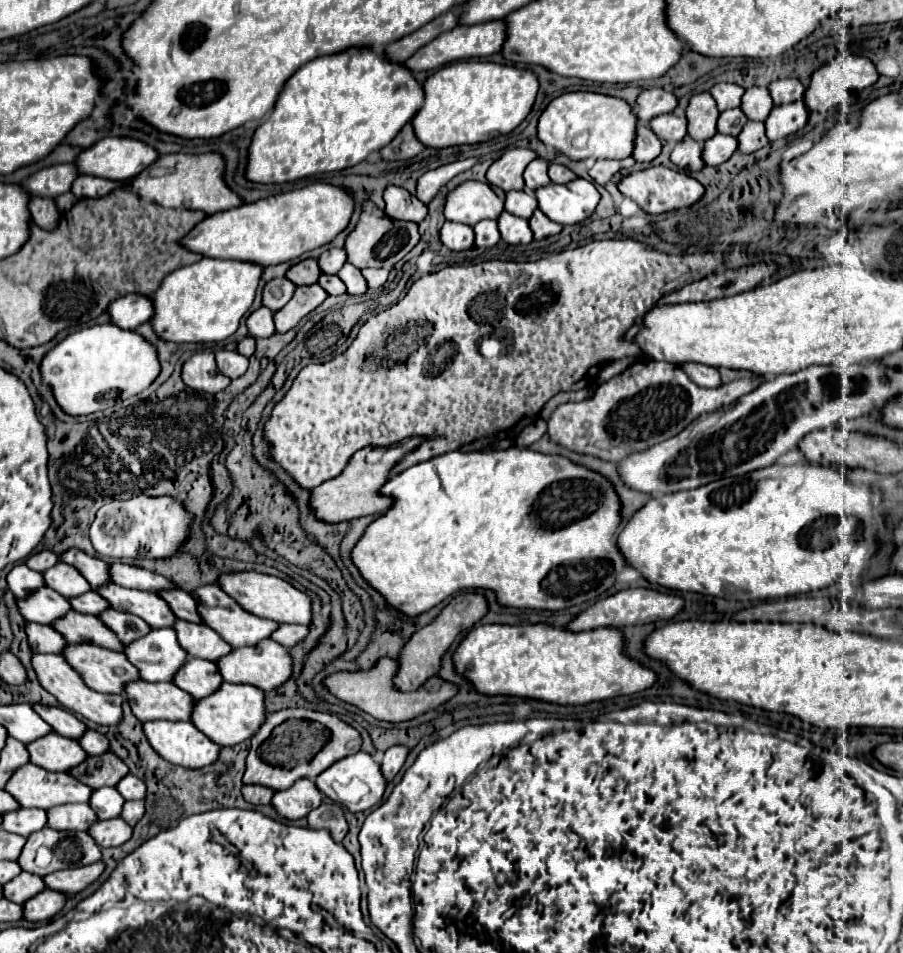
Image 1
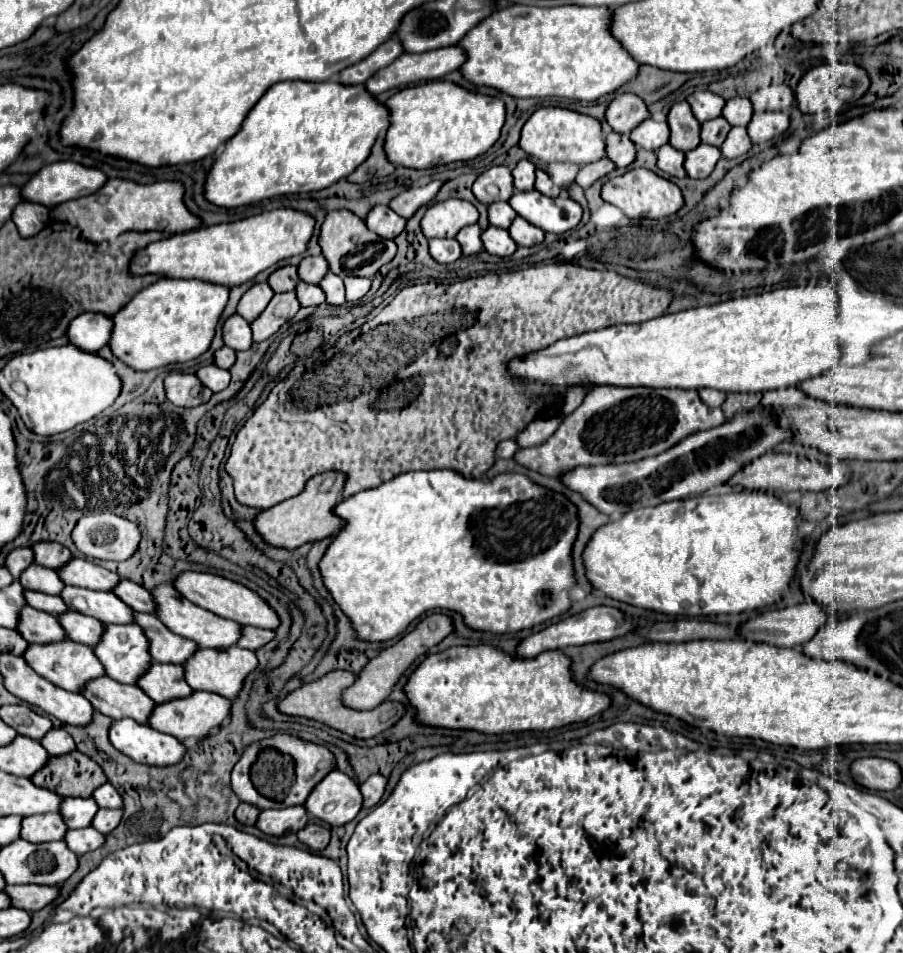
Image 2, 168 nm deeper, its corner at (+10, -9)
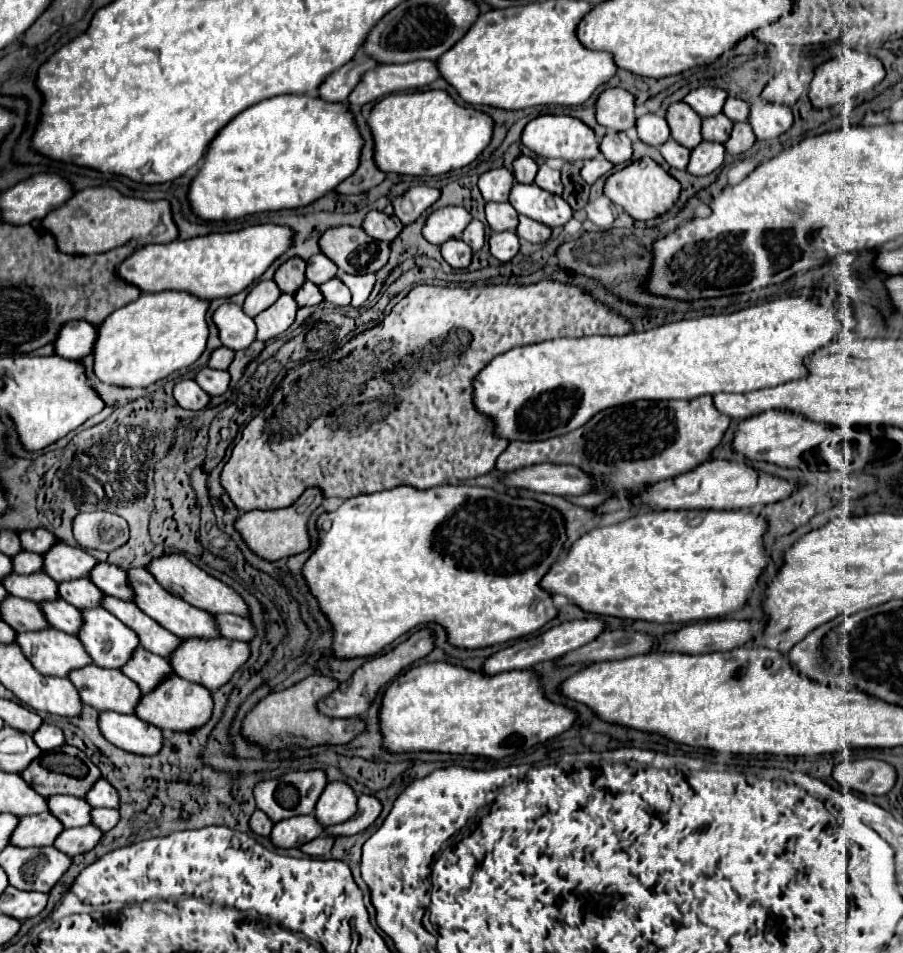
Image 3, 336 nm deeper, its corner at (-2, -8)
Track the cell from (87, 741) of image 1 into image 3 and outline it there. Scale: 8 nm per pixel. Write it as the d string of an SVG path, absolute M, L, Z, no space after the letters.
M44 724L40 730L36 730L34 738L36 738L36 744L38 744L44 752L56 750L56 748L60 748L60 746L66 742L66 740L64 740L64 732L62 732L58 726L52 726L52 724Z

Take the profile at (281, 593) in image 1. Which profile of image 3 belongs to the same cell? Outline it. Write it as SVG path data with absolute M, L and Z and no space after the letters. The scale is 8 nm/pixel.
M172 554L172 556L162 556L152 560L152 564L148 566L148 570L156 576L156 580L172 594L180 596L182 600L190 602L196 608L202 608L206 612L212 614L236 614L236 616L244 616L250 618L250 608L246 604L246 600L228 584L224 584L222 580L210 576L208 572L204 572L202 568L198 568L196 564L192 564L184 554Z

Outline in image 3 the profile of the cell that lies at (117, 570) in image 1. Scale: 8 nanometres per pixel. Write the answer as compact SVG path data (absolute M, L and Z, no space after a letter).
M58 542L56 548L52 548L48 556L44 556L46 574L52 576L56 582L90 578L90 572L96 564L98 562L94 556L90 556L82 548L68 546L64 542Z

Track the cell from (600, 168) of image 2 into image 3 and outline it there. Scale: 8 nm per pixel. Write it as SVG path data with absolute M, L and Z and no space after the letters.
M602 154L592 158L592 160L586 160L584 162L584 168L582 168L582 178L588 182L588 184L594 184L600 176L608 174L610 170L614 168L614 164L610 160L606 160Z

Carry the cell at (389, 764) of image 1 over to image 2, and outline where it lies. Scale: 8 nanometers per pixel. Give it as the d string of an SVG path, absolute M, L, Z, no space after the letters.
M372 775L372 777L368 777L368 779L360 785L362 809L374 807L374 805L382 799L384 787L386 787L386 777L382 777L382 775Z

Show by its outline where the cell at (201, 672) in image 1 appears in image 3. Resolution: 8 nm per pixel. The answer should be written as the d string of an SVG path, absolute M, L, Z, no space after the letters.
M140 646L140 652L132 656L132 660L122 668L122 672L130 680L134 680L142 692L152 692L160 686L160 682L174 674L174 668L168 658L156 656Z

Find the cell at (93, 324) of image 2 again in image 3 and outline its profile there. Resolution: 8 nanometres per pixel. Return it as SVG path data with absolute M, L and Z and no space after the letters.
M72 320L70 324L64 324L60 336L54 342L56 354L70 360L80 360L94 352L96 340L98 340L96 326L88 324L86 320Z

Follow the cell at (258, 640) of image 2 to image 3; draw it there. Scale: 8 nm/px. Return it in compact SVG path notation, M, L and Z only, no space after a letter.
M220 614L216 618L220 622L220 630L222 630L224 638L248 642L248 640L252 640L256 636L256 628L248 618L234 616L234 614Z

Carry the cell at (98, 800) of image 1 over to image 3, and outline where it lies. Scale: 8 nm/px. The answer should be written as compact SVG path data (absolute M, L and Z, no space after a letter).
M52 796L48 798L50 812L64 824L64 828L86 826L92 822L92 806L76 796Z

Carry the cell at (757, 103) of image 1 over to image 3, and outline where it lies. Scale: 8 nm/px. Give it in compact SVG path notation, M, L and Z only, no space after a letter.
M728 98L722 110L732 122L748 122L750 116L750 104L740 98Z

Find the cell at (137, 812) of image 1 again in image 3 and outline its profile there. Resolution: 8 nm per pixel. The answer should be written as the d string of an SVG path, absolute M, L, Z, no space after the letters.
M94 808L94 810L92 810L92 822L94 822L102 832L112 830L118 820L120 820L120 812L118 812L118 810L104 810L104 808Z

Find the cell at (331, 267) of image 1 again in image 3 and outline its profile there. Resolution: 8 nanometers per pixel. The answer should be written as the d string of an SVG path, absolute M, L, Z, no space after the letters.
M316 254L316 256L312 256L310 260L308 260L308 268L306 268L306 278L310 280L310 282L314 282L314 284L324 284L324 282L328 282L330 278L334 278L336 276L336 264L328 258L328 256L324 256L324 254Z

